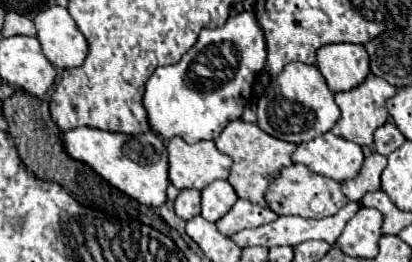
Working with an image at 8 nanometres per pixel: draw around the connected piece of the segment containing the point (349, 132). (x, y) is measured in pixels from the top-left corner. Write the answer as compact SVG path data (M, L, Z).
M368 75L366 81L350 91L344 91L344 93L336 93L336 105L340 107L342 111L342 117L340 121L334 125L332 133L342 137L342 139L348 139L356 145L370 145L372 143L372 137L374 137L374 131L386 123L388 119L388 111L386 111L386 99L394 97L396 95L396 87L392 87L390 83L386 83L384 79L376 77L376 75Z

